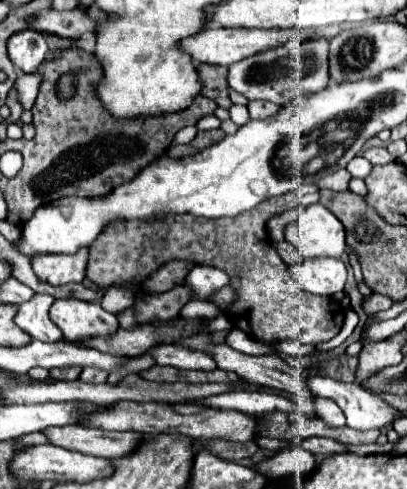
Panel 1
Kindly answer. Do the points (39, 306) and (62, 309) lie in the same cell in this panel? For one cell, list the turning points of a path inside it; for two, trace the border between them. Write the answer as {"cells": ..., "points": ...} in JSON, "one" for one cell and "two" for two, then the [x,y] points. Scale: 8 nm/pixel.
{"cells":"two","points":[[56,299],[53,302],[53,305],[51,306],[50,317],[51,320],[61,329],[64,339]]}

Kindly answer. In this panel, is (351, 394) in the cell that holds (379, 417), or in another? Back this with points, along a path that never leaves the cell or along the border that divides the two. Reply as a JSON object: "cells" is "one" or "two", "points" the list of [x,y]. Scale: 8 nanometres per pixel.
{"cells":"one","points":[[365,401]]}

